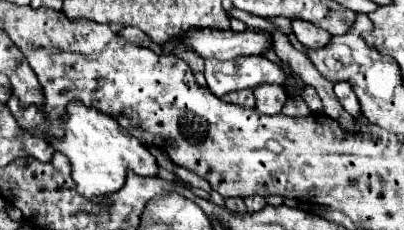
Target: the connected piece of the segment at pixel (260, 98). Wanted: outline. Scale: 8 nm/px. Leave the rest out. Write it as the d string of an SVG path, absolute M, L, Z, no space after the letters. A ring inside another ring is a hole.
M258 86L258 90L254 90L254 96L256 96L256 110L260 114L280 114L284 102L286 102L286 92L282 86Z

